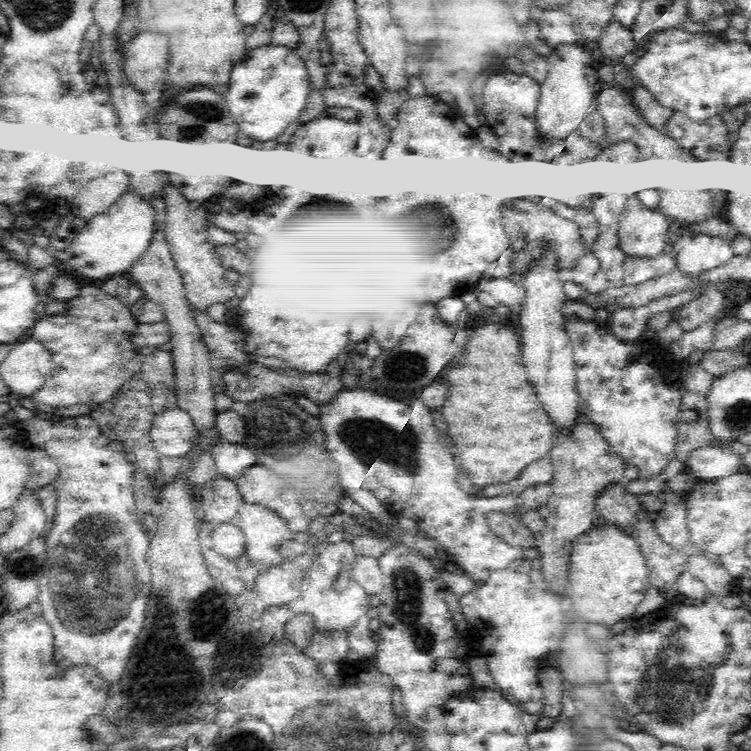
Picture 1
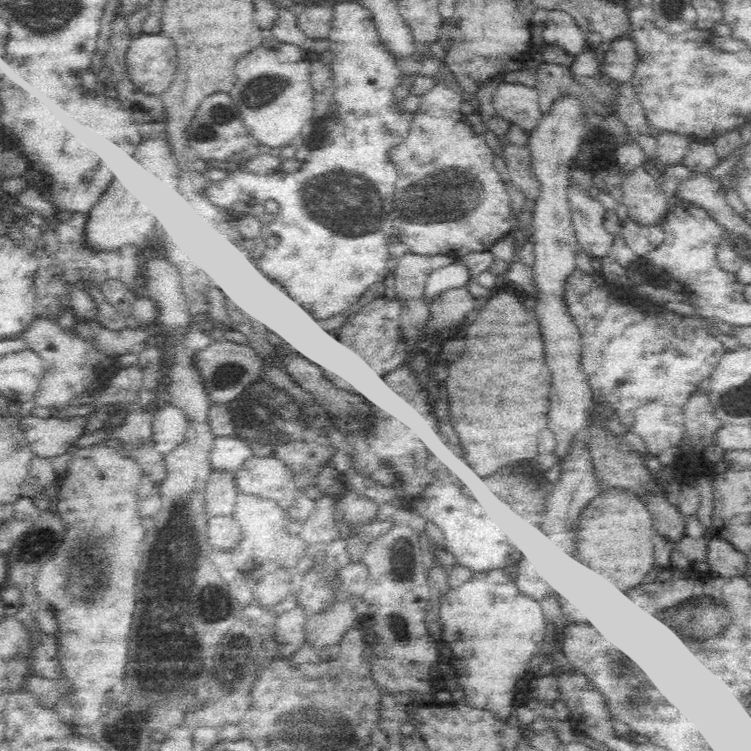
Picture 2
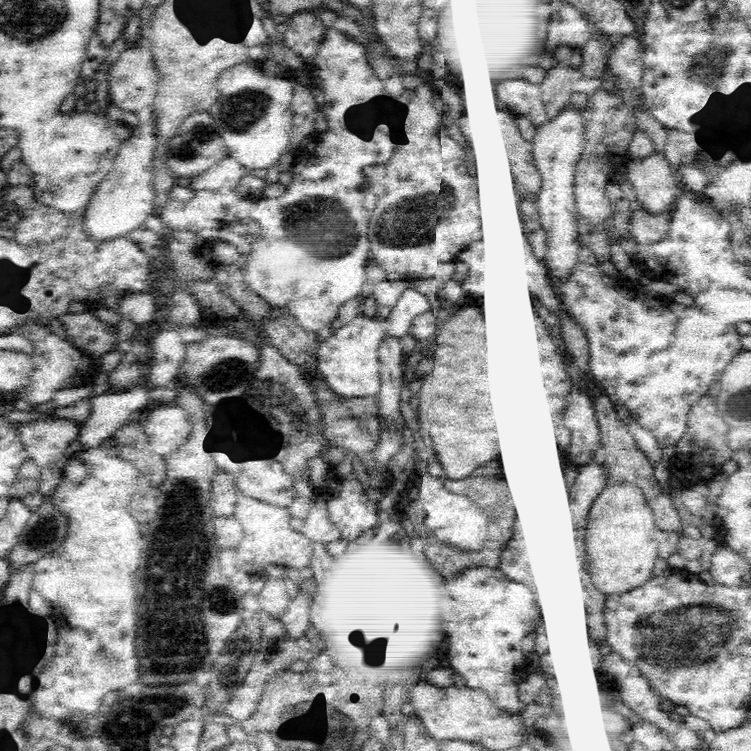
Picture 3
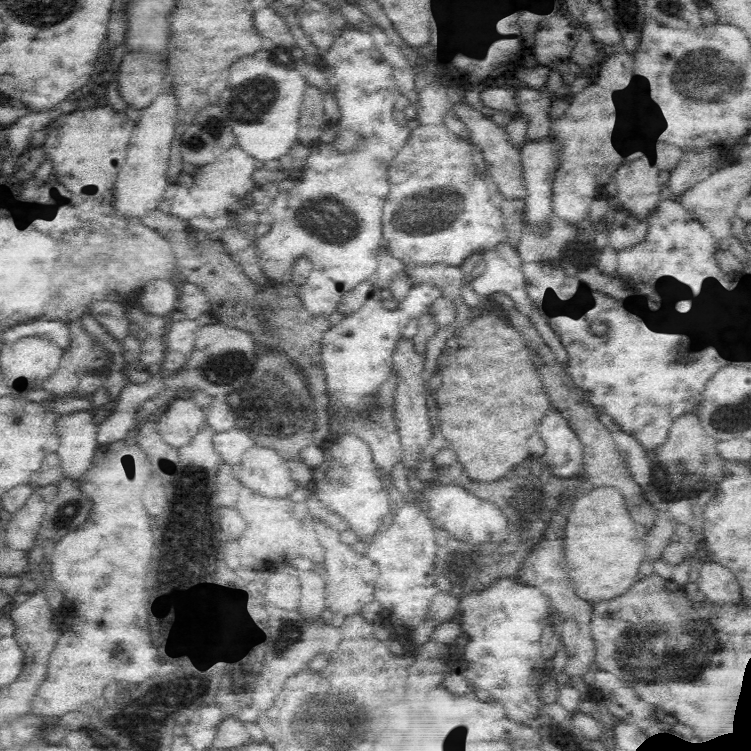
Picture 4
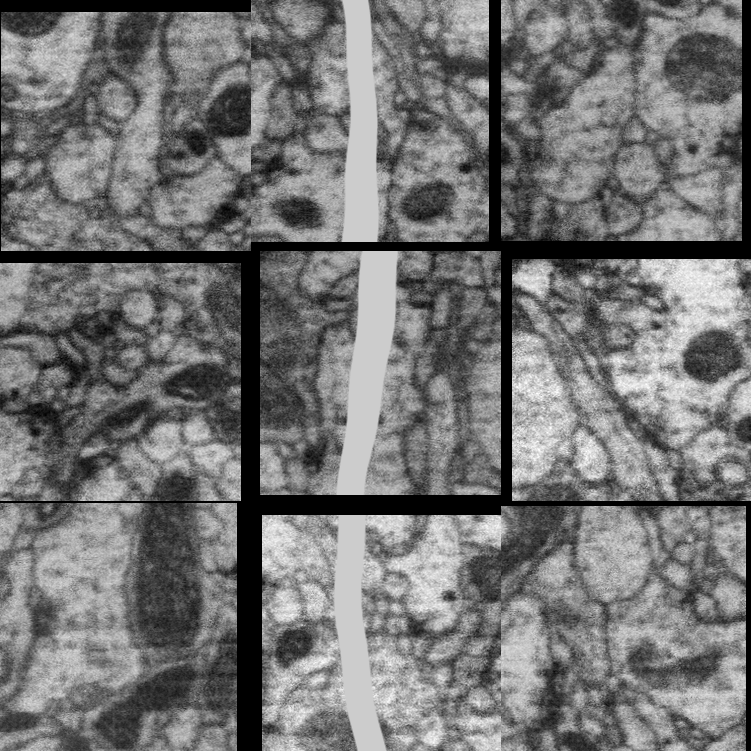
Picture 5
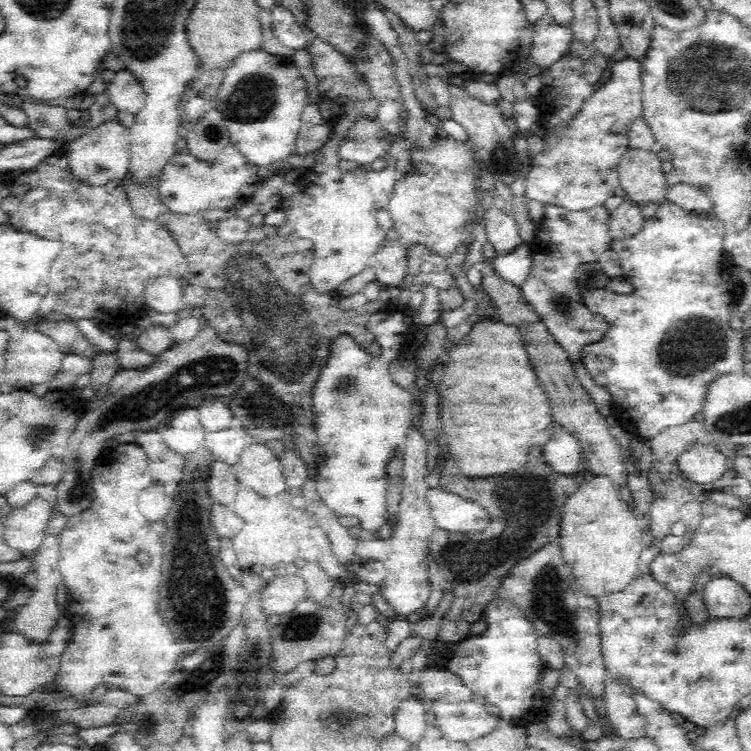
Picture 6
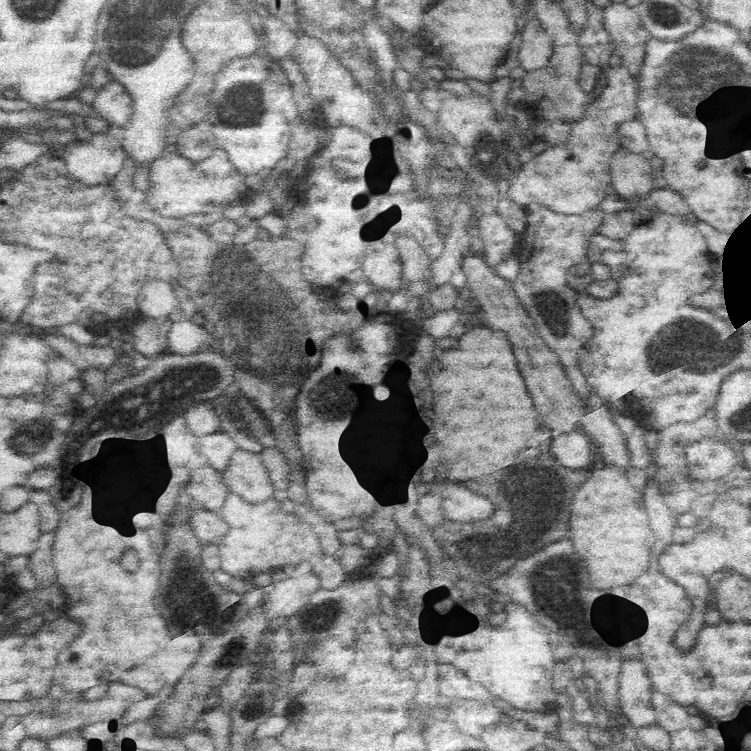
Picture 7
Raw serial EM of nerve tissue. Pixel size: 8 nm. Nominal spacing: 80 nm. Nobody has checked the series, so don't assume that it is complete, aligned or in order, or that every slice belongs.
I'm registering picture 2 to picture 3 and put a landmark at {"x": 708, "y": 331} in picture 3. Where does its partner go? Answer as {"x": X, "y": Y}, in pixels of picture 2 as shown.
{"x": 697, "y": 333}

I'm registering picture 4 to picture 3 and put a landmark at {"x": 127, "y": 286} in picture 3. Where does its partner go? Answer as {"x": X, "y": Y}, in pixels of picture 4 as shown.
{"x": 148, "y": 275}

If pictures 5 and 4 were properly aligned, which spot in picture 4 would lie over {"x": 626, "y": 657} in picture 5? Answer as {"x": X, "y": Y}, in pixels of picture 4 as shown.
{"x": 617, "y": 652}

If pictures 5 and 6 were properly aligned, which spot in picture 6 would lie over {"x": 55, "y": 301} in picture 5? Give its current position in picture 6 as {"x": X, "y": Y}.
{"x": 77, "y": 288}

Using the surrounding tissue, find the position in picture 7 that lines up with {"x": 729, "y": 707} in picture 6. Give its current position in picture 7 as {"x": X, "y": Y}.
{"x": 739, "y": 701}

